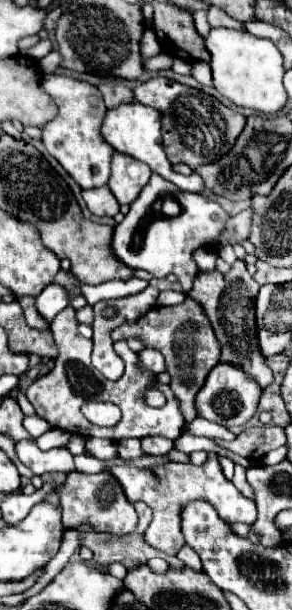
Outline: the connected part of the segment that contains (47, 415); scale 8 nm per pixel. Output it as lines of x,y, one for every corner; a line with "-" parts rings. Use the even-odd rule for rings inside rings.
71,305
65,307
65,311
61,311
61,315
57,315
57,319
53,319
51,333
59,347
55,367
47,375
33,381
25,393
27,399
33,403
39,417
43,417
47,423
51,423
59,429
65,429
69,433
77,433
83,437
103,437
109,441
119,441
123,437
147,437
147,435
161,435
161,437
175,439
181,435
185,421
179,413
179,403
177,403
175,395
171,393
169,385
159,385
155,381
155,375
145,373
137,367
137,353
133,353
125,341
119,341
119,357
125,361
125,373
121,379
109,381
91,365
91,341
87,341
79,335
75,311
-
147,389
159,389
167,397
167,403
159,409
149,407
143,397
-
87,401
115,403
123,413
121,421
115,427
97,427
97,425
89,423
81,413
81,405

